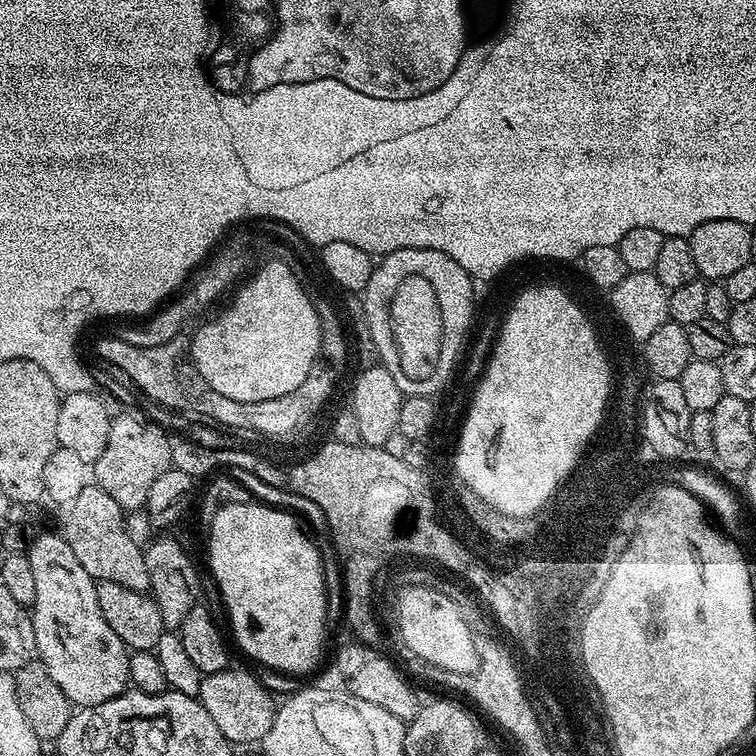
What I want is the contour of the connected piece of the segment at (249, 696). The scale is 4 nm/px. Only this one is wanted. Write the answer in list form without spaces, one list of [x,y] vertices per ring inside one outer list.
[[[225,670],[204,676],[200,687],[199,702],[206,708],[215,725],[232,745],[259,745],[270,734],[270,726],[274,726],[277,701],[272,701],[270,693],[264,689],[264,684],[256,676],[248,672],[232,672]]]

